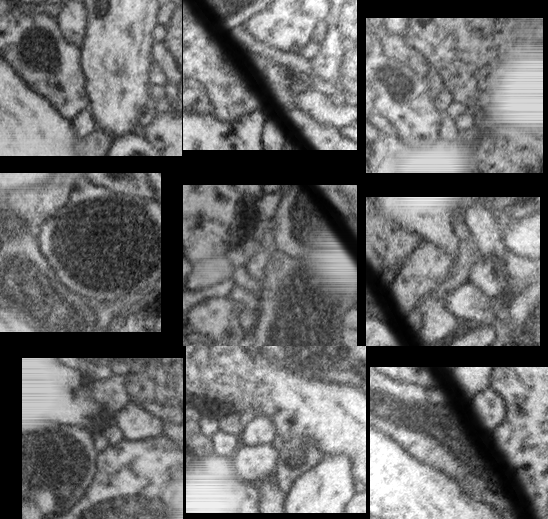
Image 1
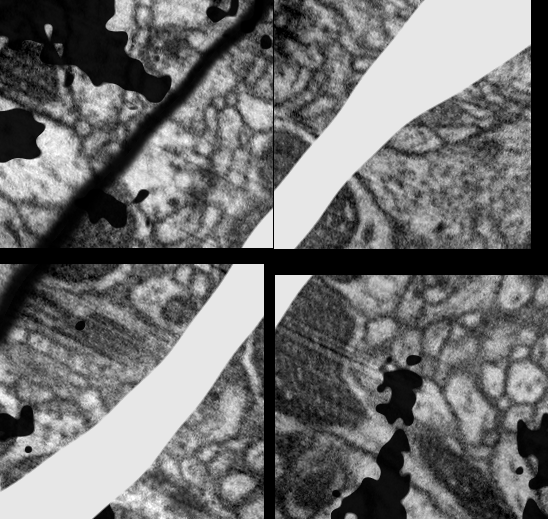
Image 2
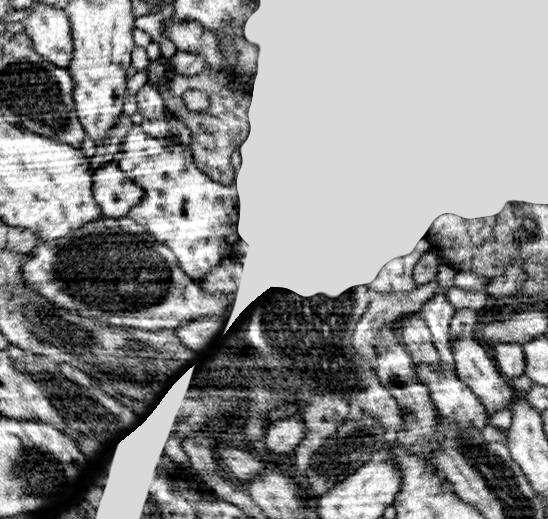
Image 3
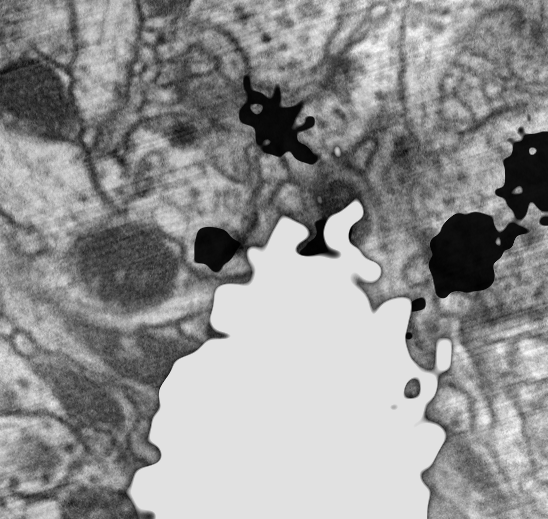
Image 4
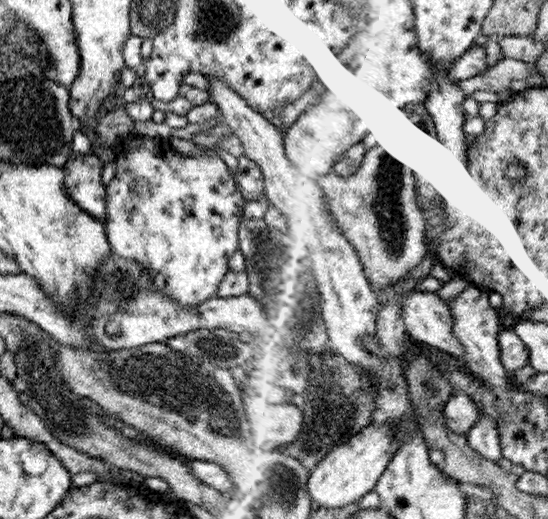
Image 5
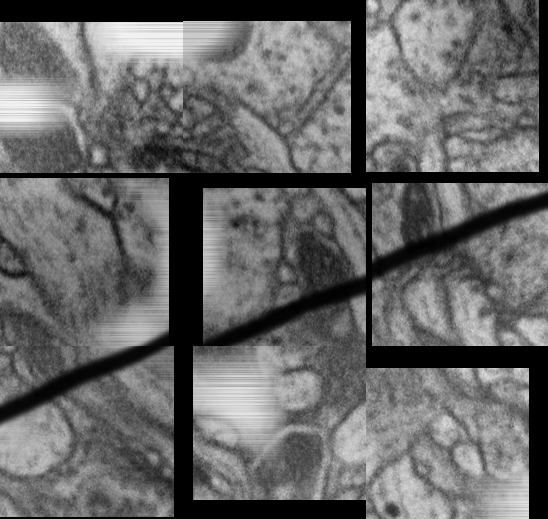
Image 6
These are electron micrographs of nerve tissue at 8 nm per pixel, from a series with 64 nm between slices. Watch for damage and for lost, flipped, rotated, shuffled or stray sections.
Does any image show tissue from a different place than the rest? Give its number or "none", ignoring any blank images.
none

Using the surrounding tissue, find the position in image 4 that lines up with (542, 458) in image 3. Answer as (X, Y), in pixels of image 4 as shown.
(520, 455)

